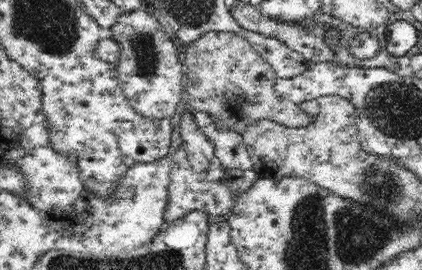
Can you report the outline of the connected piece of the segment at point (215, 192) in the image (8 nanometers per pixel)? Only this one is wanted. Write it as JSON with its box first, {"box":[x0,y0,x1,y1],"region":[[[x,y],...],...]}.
{"box":[165,147,234,221],"region":[[[181,147],[171,159],[171,182],[168,189],[165,217],[168,221],[176,221],[185,218],[187,211],[197,209],[198,211],[206,211],[213,215],[226,216],[230,214],[230,207],[233,207],[234,200],[231,197],[228,186],[215,181],[207,181],[203,178],[198,178],[193,173],[193,168],[187,159],[187,152]]]}

